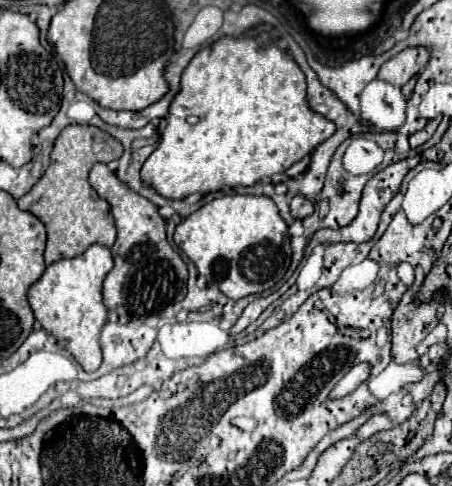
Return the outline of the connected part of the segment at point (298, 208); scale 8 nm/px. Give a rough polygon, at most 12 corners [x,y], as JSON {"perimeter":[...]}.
{"perimeter":[[294,196],[290,212],[302,220],[314,212],[314,202]]}

